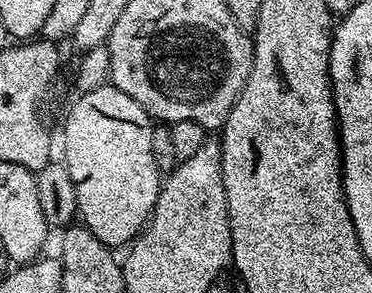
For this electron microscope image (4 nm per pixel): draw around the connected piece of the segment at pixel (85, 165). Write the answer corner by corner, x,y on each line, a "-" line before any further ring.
113,84
104,85
90,93
80,94
78,101
69,109
65,117
65,157
63,163
75,183
77,212
85,228
105,245
128,246
144,230
163,184
162,174
151,155
151,135
154,122
149,112
131,95
123,95

